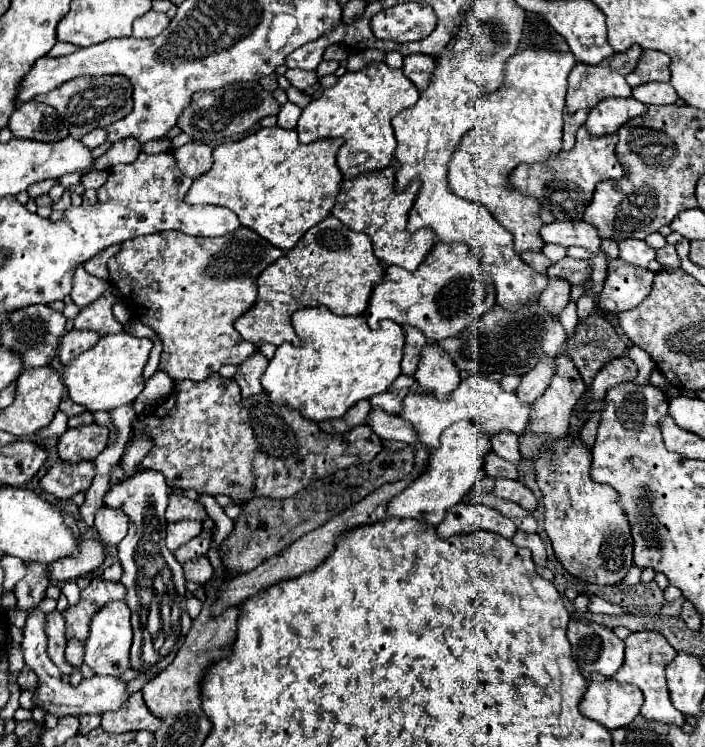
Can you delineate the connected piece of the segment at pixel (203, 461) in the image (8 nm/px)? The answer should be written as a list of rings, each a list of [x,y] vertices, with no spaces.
[[[212,374],[202,382],[176,382],[168,400],[164,400],[158,410],[154,408],[144,422],[148,426],[148,434],[154,438],[154,448],[142,460],[142,468],[160,470],[168,486],[188,484],[184,490],[192,488],[200,494],[212,496],[226,494],[238,502],[252,500],[256,496],[290,498],[302,488],[308,488],[312,482],[330,476],[340,468],[374,460],[382,448],[382,440],[368,424],[360,424],[346,434],[322,432],[316,422],[302,418],[300,412],[270,402],[266,392],[252,398],[242,398],[238,384],[232,378],[222,378],[220,374]]]

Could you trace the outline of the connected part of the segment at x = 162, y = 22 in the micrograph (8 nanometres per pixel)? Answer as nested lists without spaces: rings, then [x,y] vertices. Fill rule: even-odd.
[[[146,12],[146,16],[140,16],[134,22],[134,38],[156,38],[166,26],[170,24],[170,20],[166,18],[166,14],[162,12]]]

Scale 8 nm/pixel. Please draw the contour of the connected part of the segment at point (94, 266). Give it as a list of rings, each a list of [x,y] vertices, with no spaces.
[[[110,246],[106,248],[106,252],[100,252],[98,256],[94,256],[92,260],[88,260],[84,264],[84,270],[96,278],[102,278],[102,280],[108,280],[110,274],[108,274],[108,260],[120,250],[120,246]]]

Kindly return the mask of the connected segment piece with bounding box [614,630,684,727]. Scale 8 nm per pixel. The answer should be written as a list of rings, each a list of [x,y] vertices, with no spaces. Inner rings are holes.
[[[648,630],[634,632],[624,642],[626,642],[626,660],[624,660],[622,668],[618,670],[618,676],[614,676],[614,680],[616,682],[634,684],[634,686],[638,686],[642,690],[644,706],[642,706],[640,714],[646,720],[682,727],[682,724],[684,724],[684,714],[680,714],[674,708],[674,704],[670,700],[668,686],[666,686],[666,678],[664,678],[664,668],[666,668],[668,662],[672,662],[672,658],[676,656],[676,650],[668,644],[668,640],[660,632],[648,632]]]

